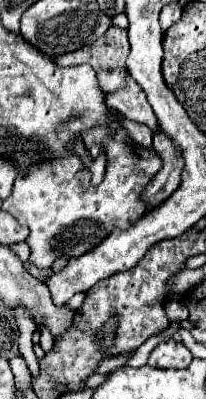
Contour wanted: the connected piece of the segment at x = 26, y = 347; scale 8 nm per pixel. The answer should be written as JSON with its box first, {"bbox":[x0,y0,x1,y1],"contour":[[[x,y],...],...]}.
{"bbox":[16,308,40,376],"contour":[[[22,308],[16,310],[16,322],[18,322],[18,328],[20,328],[20,354],[24,356],[30,372],[36,376],[40,372],[38,360],[36,360],[34,350],[32,350],[32,334],[34,334],[36,326],[34,326],[32,320],[28,320],[28,314]]]}

